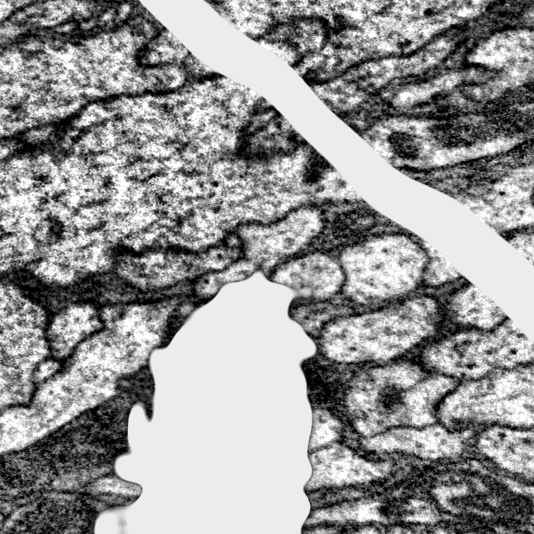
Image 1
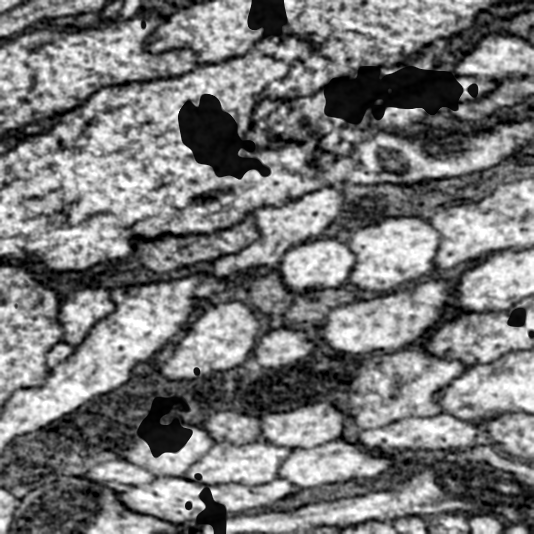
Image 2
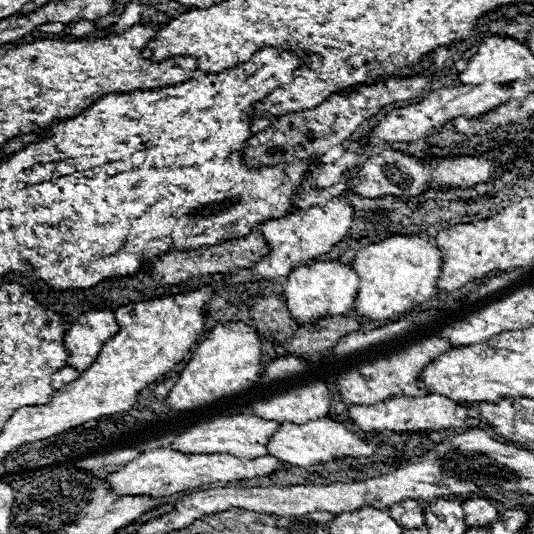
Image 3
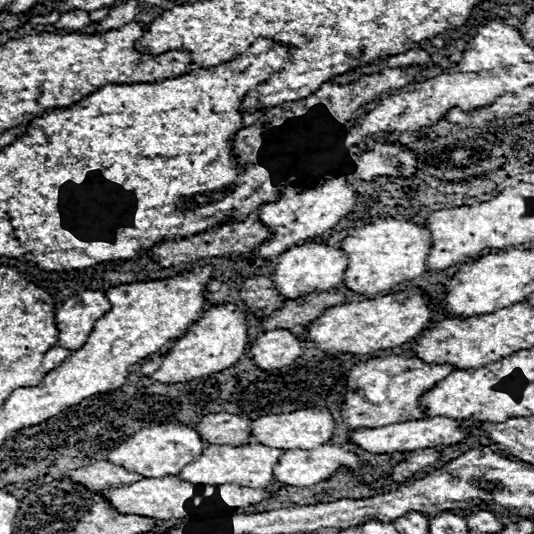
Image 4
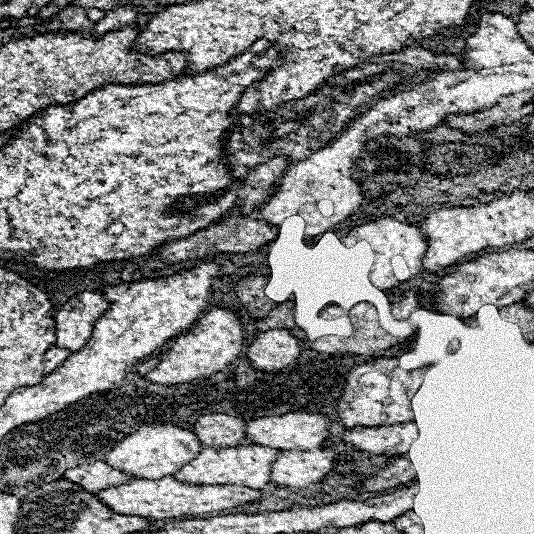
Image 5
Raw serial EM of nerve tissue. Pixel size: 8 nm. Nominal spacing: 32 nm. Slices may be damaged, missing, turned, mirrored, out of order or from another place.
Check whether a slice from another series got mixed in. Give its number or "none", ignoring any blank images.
none

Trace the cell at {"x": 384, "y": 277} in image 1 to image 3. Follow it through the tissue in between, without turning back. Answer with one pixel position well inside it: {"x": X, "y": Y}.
{"x": 402, "y": 272}

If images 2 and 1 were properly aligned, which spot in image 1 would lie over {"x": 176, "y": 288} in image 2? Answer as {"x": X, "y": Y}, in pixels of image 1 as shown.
{"x": 162, "y": 306}

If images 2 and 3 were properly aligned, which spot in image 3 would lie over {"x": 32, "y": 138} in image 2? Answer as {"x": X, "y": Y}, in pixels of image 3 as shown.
{"x": 35, "y": 147}

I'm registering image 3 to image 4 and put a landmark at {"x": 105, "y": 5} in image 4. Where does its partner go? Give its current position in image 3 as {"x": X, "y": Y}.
{"x": 107, "y": 12}

